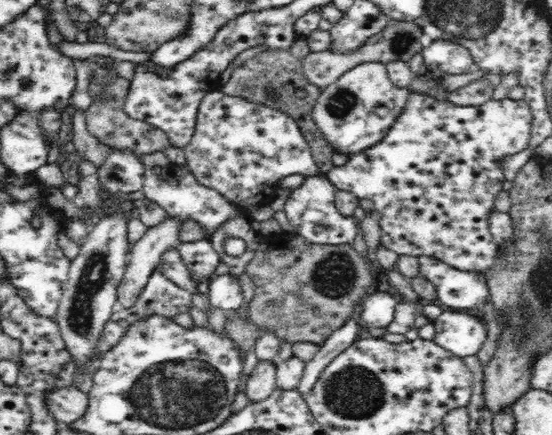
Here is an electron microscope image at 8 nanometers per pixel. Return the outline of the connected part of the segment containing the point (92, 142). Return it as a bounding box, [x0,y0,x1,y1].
[73,109,111,168]

